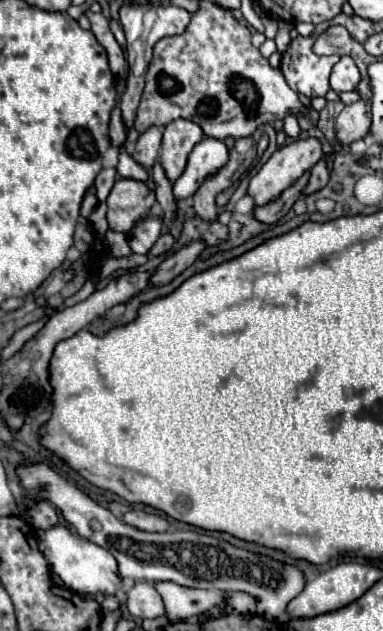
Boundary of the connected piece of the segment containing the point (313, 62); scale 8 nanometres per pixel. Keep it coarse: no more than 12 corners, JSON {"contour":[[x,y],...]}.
{"contour":[[295,38],[281,58],[287,84],[325,96],[339,56],[317,56],[311,38]]}

